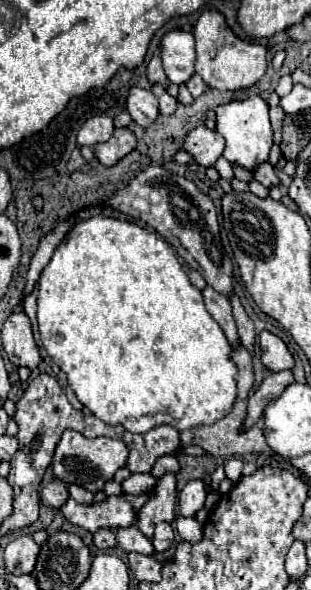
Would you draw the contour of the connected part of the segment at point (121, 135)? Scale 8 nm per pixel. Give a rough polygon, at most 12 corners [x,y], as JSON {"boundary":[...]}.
{"boundary":[[116,128],[112,138],[94,146],[104,166],[114,166],[136,148],[128,128]]}

